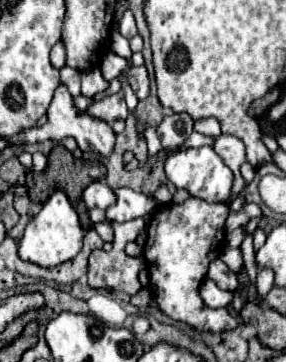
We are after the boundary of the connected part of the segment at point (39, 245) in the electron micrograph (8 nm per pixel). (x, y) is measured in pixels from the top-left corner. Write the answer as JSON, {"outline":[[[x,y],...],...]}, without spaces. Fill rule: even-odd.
{"outline":[[[54,191],[50,195],[50,199],[42,205],[40,213],[34,215],[30,219],[30,223],[26,225],[24,235],[18,243],[18,255],[24,261],[32,261],[40,267],[56,267],[78,255],[78,251],[82,249],[82,237],[84,237],[84,233],[82,233],[78,215],[76,215],[74,207],[70,205],[66,193]]]}

